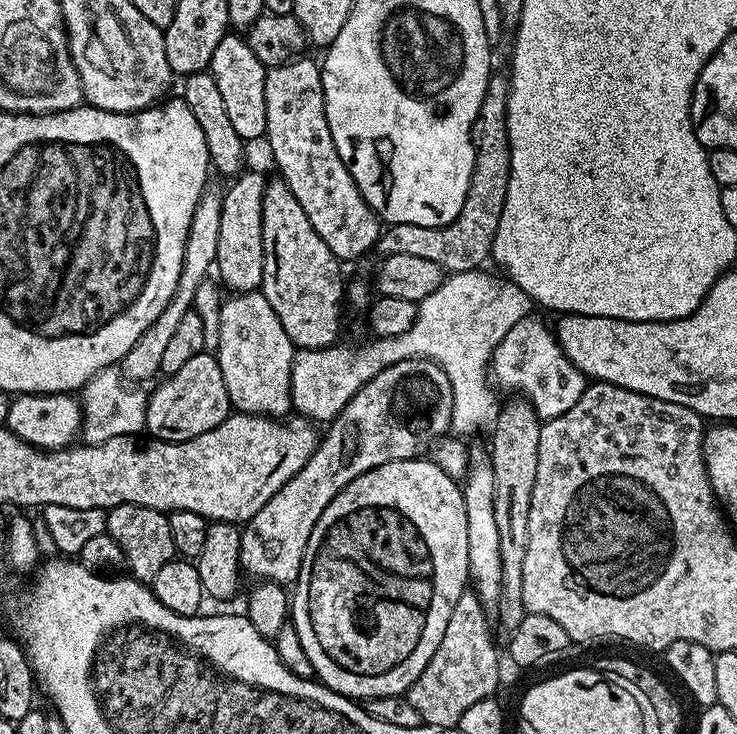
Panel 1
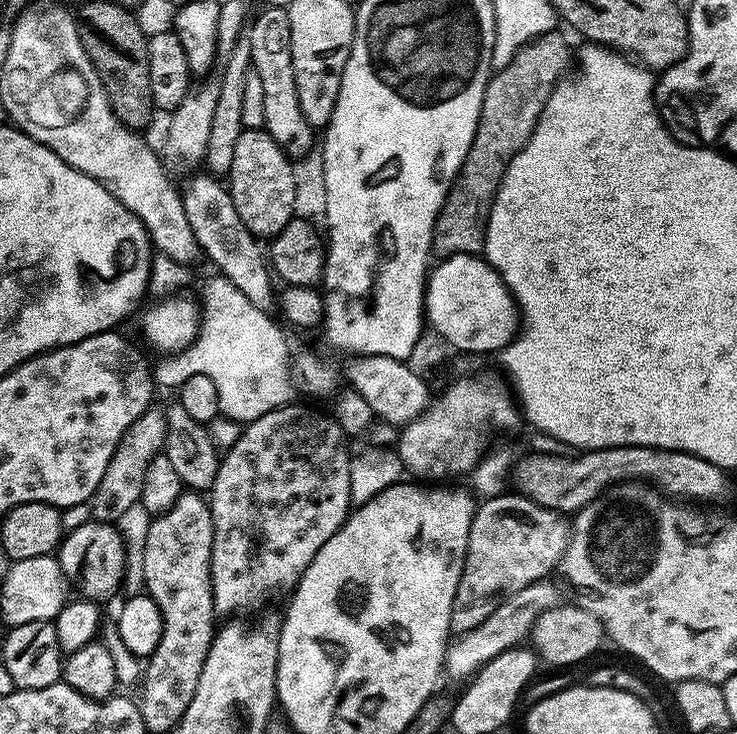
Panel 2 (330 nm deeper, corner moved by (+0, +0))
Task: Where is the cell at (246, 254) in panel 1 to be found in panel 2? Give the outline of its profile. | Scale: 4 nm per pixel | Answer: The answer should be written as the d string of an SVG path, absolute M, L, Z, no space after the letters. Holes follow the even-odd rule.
M245 128L238 146L234 146L234 162L226 177L226 187L234 198L238 218L257 238L276 236L294 219L296 172L291 162L289 153L264 128Z

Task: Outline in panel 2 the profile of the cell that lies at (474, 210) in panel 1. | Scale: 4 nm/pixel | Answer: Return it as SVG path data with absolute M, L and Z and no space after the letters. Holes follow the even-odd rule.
M553 30L543 32L538 39L523 44L510 64L489 76L474 142L462 162L459 176L448 191L442 210L436 216L432 250L437 257L483 253L492 197L498 194L498 186L514 154L526 146L536 119L542 114L556 85L567 73L564 71L571 60L573 63L574 48L572 52L560 30Z

